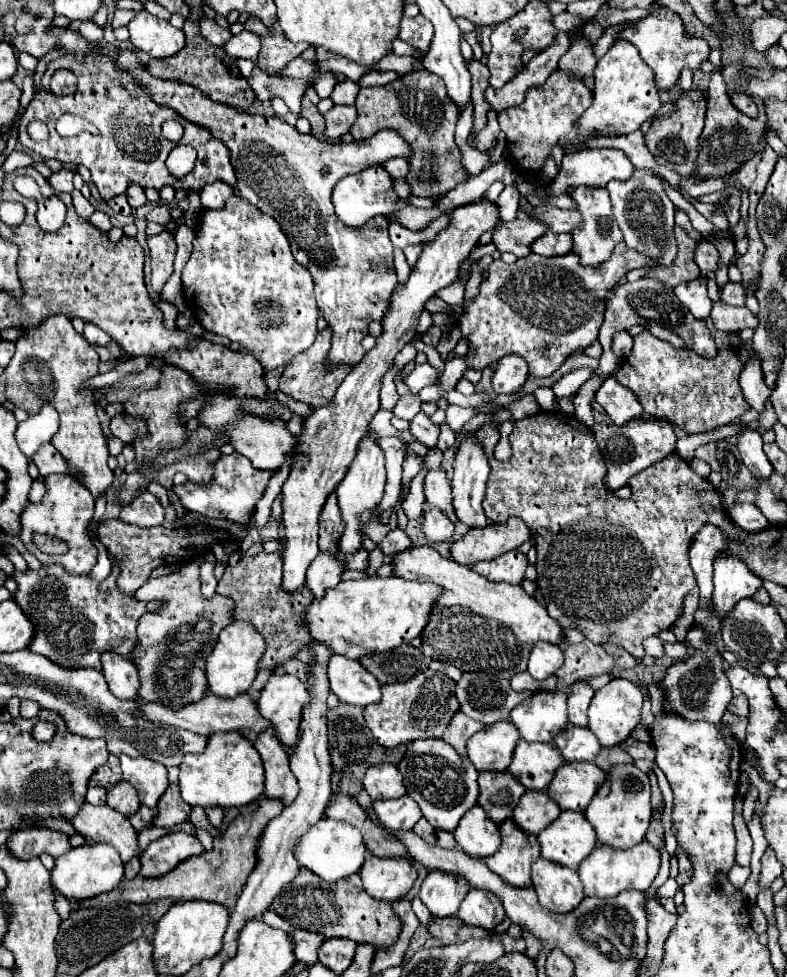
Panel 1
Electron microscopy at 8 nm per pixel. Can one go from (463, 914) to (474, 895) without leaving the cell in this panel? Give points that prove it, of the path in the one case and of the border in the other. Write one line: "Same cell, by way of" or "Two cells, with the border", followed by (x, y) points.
Same cell, by way of (471, 905)

